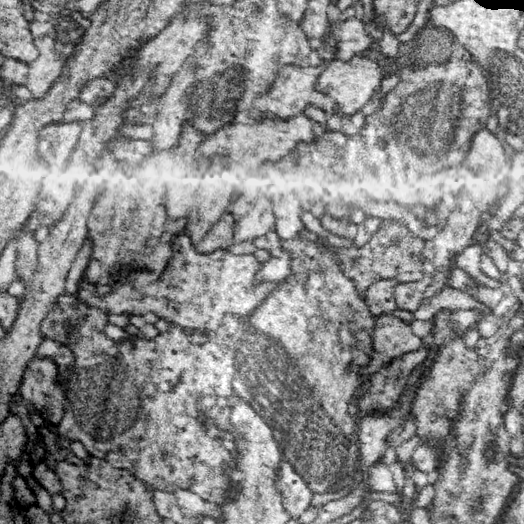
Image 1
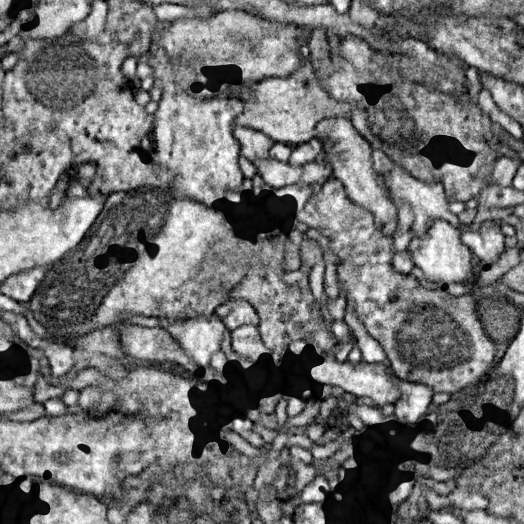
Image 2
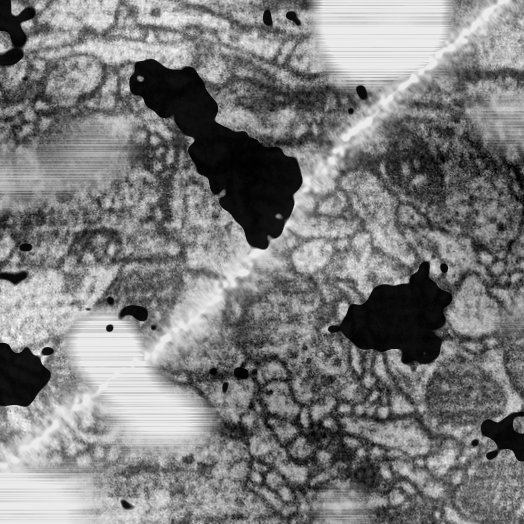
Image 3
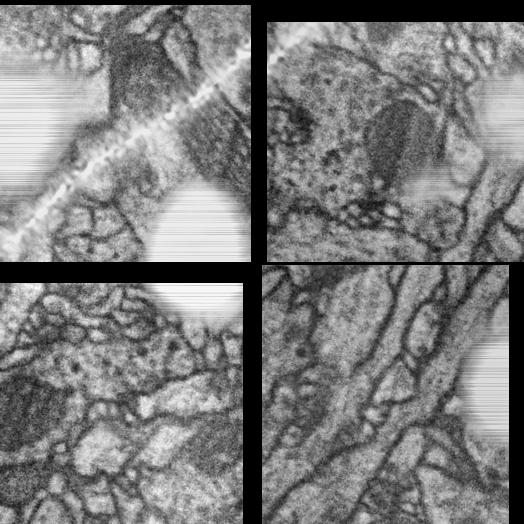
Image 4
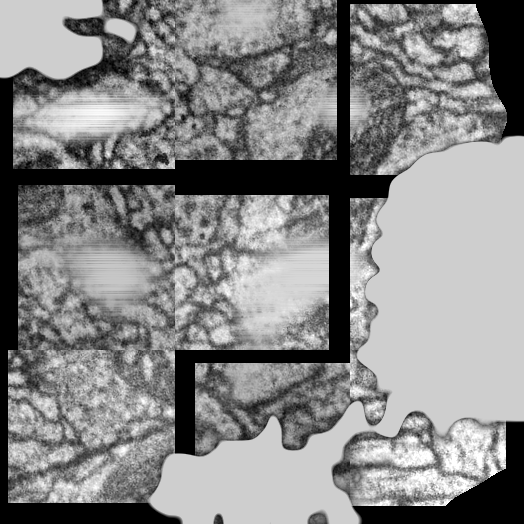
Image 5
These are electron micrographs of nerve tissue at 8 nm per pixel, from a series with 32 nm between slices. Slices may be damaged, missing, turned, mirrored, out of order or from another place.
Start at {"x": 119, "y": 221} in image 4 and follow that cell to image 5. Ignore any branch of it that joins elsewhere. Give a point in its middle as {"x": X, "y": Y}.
{"x": 192, "y": 126}

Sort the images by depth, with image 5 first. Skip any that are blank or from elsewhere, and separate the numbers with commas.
5, 3, 2, 1, 4

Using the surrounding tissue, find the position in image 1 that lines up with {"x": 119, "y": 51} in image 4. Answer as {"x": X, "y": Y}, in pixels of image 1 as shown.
{"x": 351, "y": 483}

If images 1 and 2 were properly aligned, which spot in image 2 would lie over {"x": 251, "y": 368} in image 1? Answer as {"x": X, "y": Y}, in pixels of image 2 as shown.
{"x": 133, "y": 207}

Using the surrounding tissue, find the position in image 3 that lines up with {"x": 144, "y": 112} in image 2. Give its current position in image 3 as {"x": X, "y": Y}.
{"x": 157, "y": 181}

